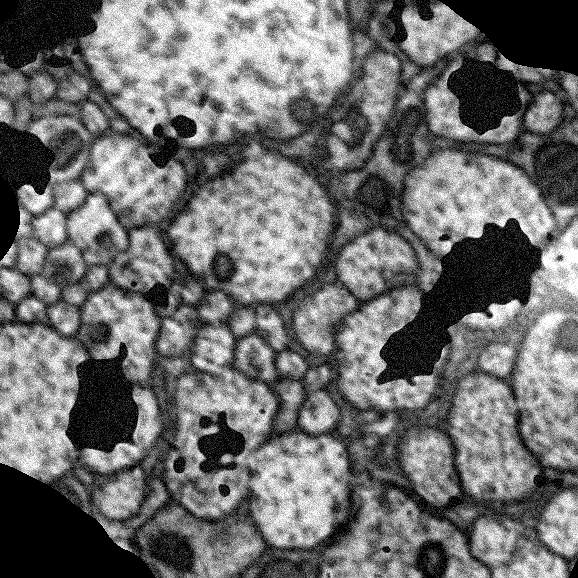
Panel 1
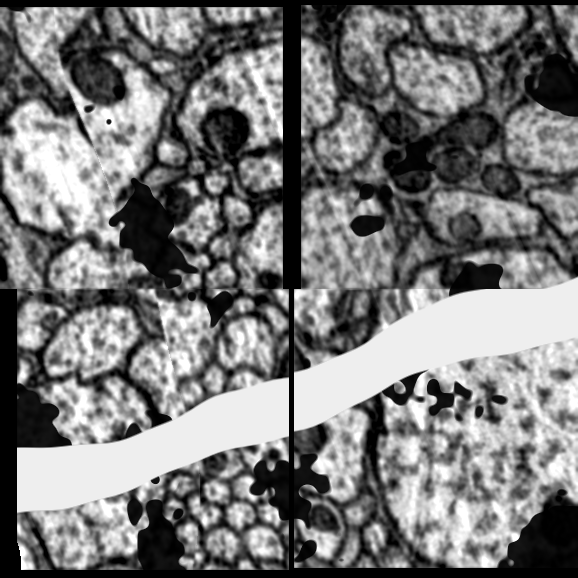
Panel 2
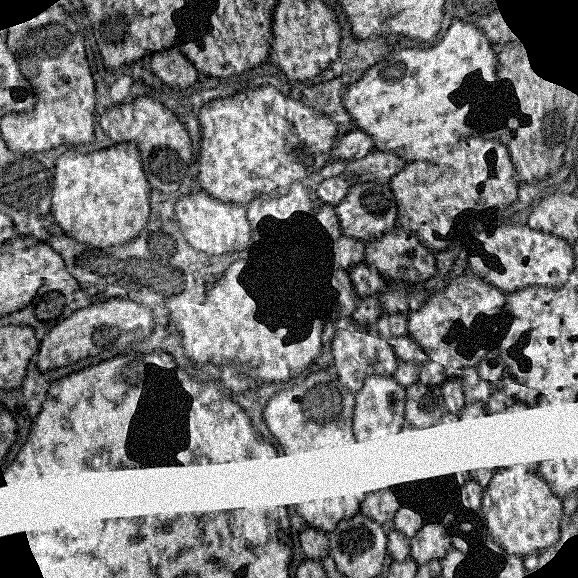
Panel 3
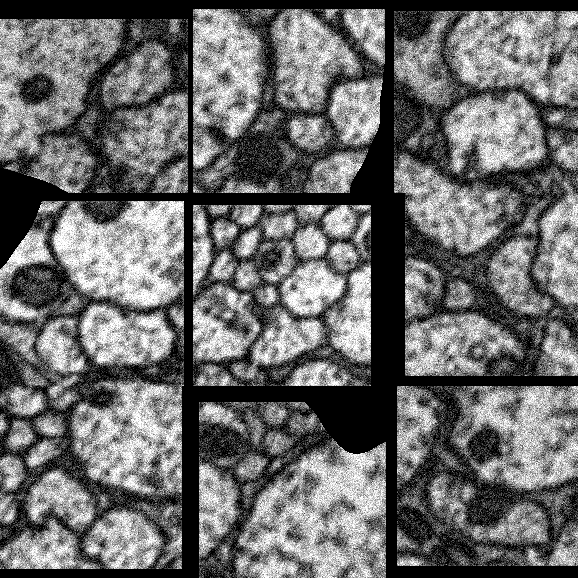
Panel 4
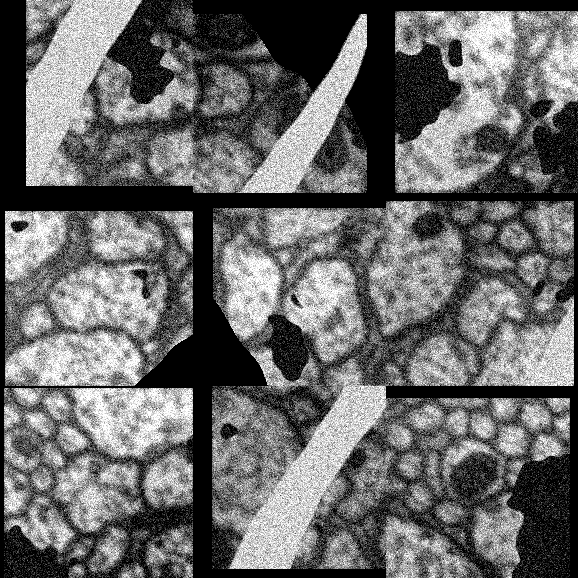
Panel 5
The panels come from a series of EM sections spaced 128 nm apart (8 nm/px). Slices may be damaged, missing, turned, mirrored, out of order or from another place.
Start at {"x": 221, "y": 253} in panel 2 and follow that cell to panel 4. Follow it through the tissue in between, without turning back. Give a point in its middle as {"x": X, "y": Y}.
{"x": 49, "y": 423}

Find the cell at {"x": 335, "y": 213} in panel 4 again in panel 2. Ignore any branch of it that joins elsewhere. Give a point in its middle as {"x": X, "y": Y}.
{"x": 271, "y": 514}

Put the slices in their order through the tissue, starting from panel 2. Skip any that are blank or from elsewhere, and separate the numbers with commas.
2, 3, 1, 5, 4

